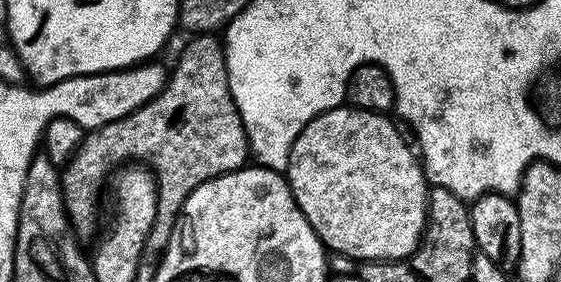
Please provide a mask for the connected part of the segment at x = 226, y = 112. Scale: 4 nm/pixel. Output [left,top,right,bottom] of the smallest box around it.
[60,34,249,238]

